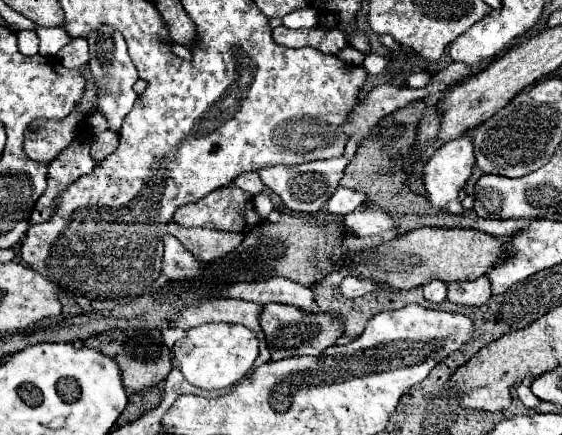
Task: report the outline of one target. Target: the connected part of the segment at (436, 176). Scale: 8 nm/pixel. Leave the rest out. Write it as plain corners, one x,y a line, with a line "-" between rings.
464,134
454,142
446,142
424,164
424,188
434,208
444,208
458,198
458,190
464,188
474,166
474,150
470,138

